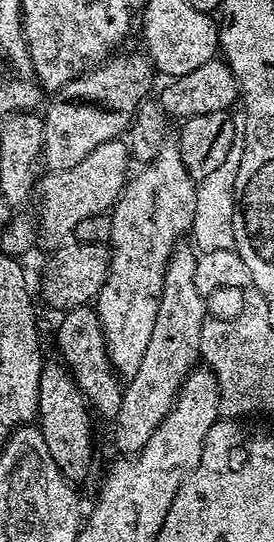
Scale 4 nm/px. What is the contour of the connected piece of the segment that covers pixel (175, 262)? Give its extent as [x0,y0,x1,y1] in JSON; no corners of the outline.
[112,243,206,455]

